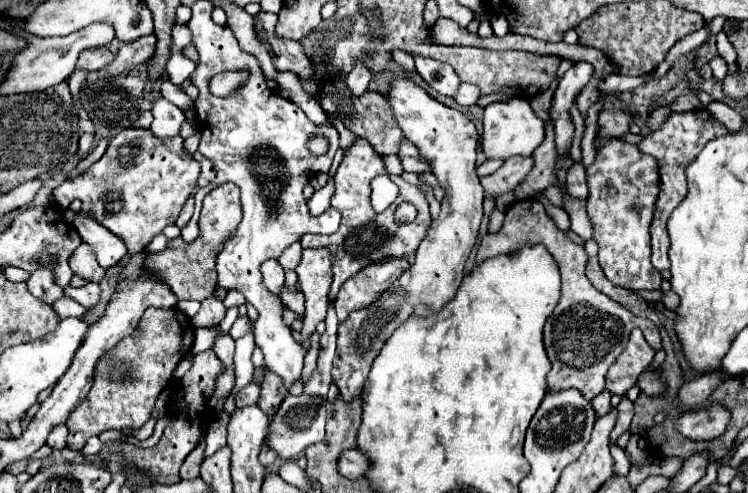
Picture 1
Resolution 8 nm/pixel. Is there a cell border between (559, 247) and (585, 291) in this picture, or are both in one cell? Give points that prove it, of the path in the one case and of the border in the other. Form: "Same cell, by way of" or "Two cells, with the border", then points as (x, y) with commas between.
Same cell, by way of (567, 273)

